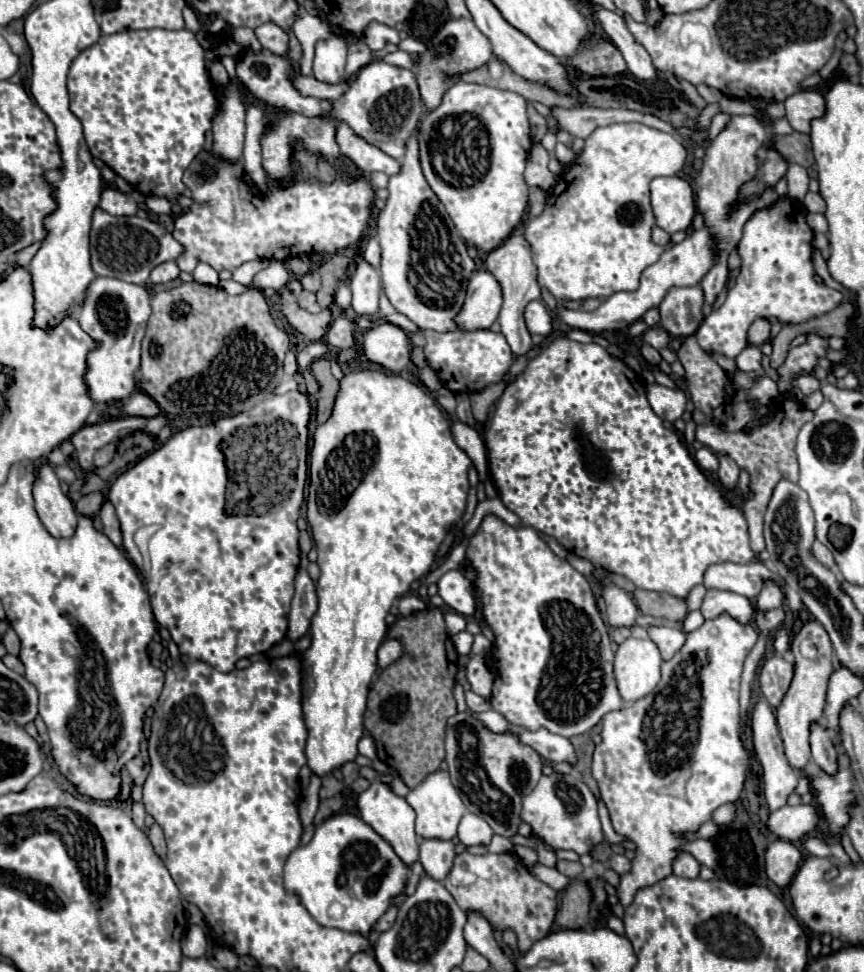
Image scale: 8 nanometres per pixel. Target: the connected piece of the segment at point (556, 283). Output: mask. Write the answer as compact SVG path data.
M615 123L595 129L573 165L565 169L549 191L545 211L525 223L525 239L531 245L531 257L537 267L537 283L559 303L583 301L587 297L605 299L617 291L635 291L647 265L653 265L663 247L651 241L655 215L649 203L649 183L653 177L677 175L683 169L687 151L675 135L657 131L641 123Z

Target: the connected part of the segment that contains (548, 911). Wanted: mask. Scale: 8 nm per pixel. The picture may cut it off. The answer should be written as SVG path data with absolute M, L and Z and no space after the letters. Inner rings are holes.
M463 851L455 861L461 863L465 871L477 875L477 881L469 887L453 887L449 879L443 881L463 911L481 911L497 929L513 929L517 933L521 953L551 931L557 915L557 891L537 881L513 853L471 855L469 851Z

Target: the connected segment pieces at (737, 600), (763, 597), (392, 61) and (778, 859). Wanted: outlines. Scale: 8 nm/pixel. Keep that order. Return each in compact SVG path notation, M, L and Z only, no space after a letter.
M715 589L707 591L701 605L701 613L705 619L717 619L719 615L727 613L741 625L747 625L755 619L755 607L751 599L731 591L715 591Z
M767 581L765 587L763 587L763 591L759 593L755 605L757 605L759 611L763 611L763 613L765 613L765 611L771 611L771 609L777 609L777 607L783 605L783 591L781 591L773 581Z
M395 51L395 53L389 53L383 57L385 63L389 65L395 65L395 67L403 67L403 69L413 69L413 61L411 61L411 55L405 53L405 51Z
M777 839L767 847L765 859L767 859L767 877L779 887L787 887L795 877L803 861L803 855L793 843Z

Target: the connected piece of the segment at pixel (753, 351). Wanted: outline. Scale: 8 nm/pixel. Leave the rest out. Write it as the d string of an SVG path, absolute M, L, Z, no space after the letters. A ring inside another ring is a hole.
M747 343L747 347L739 353L739 357L735 361L741 371L761 371L761 357L763 355L761 355L759 345Z

